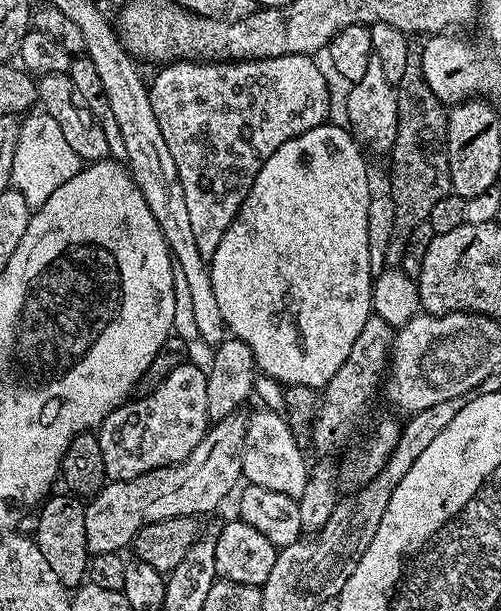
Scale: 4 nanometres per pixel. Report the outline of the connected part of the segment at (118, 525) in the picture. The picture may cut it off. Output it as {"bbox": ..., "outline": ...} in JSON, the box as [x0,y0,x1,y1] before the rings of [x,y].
{"bbox":[83,413,247,554],"outline":[[[242,413],[219,419],[209,428],[202,441],[195,446],[190,457],[183,462],[148,470],[136,478],[105,482],[101,490],[85,504],[83,516],[89,554],[125,550],[139,529],[153,524],[154,521],[178,516],[200,517],[200,514],[214,510],[243,478],[242,460],[245,453],[246,427],[247,416]]]}

